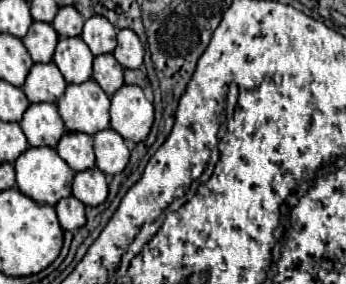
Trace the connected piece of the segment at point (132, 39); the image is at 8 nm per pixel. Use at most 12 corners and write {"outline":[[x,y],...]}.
{"outline":[[131,29],[117,35],[115,59],[123,69],[143,65],[143,45]]}

